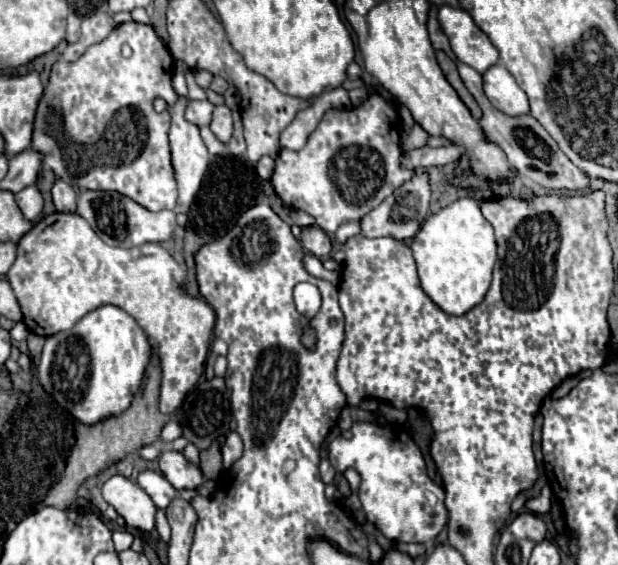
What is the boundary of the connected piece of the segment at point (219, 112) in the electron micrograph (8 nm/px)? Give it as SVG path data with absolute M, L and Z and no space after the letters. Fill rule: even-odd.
M226 105L214 107L214 117L212 117L210 129L214 131L214 135L222 143L230 141L230 137L232 137L232 115L230 115L230 109Z

